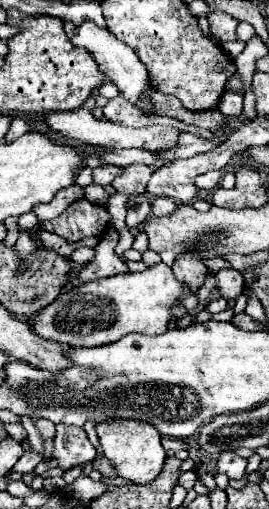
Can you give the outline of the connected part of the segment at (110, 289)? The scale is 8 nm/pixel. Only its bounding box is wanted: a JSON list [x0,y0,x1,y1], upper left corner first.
[31,262,191,348]

